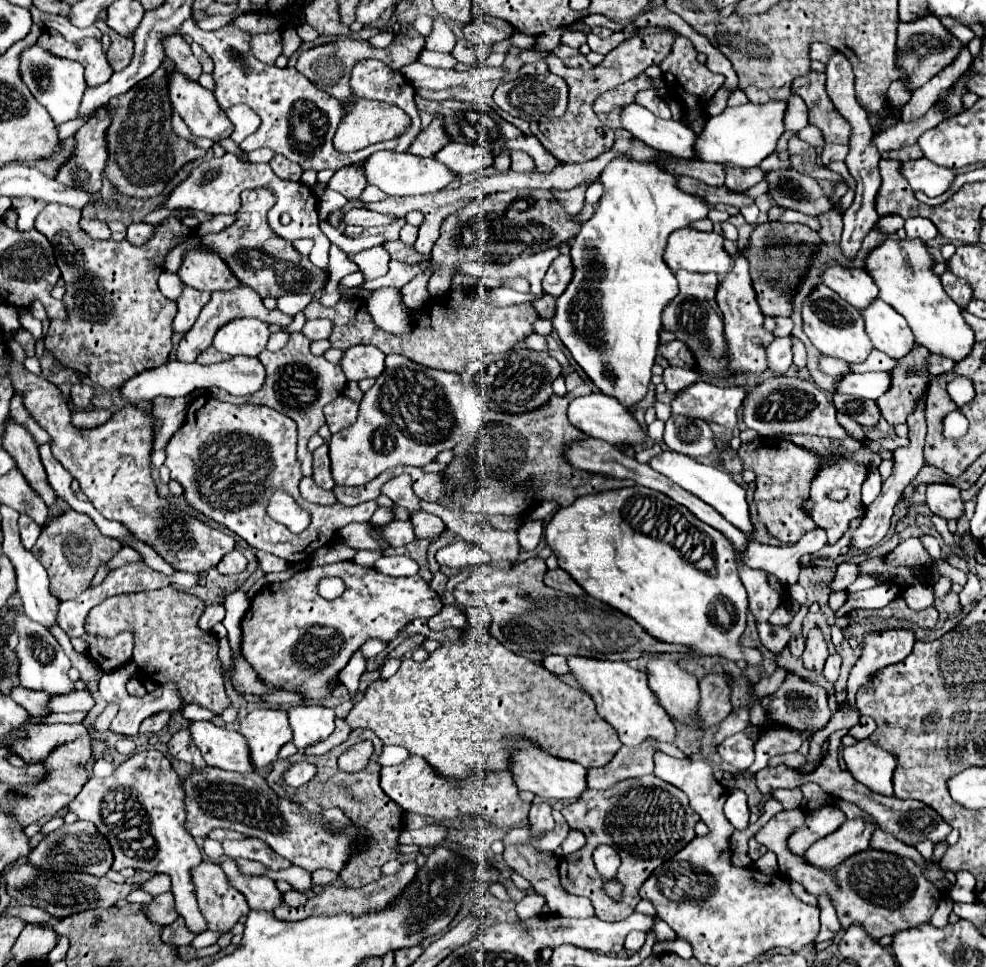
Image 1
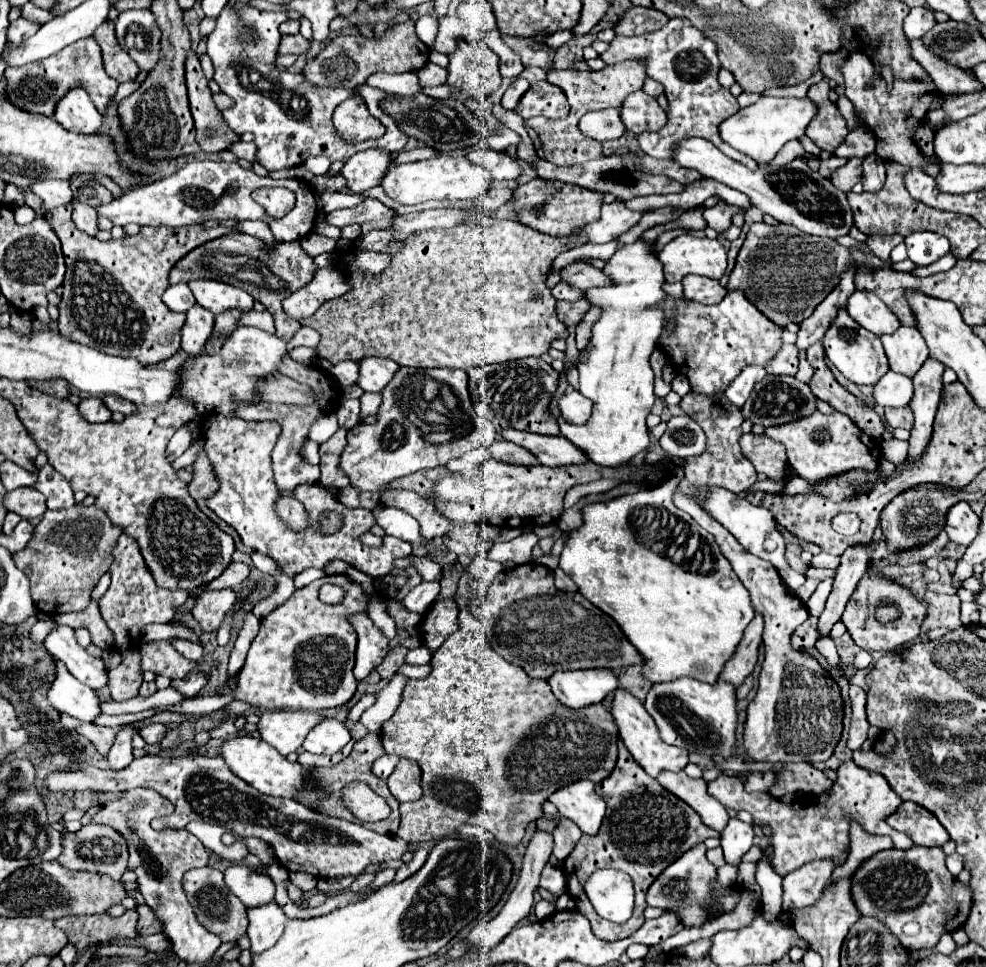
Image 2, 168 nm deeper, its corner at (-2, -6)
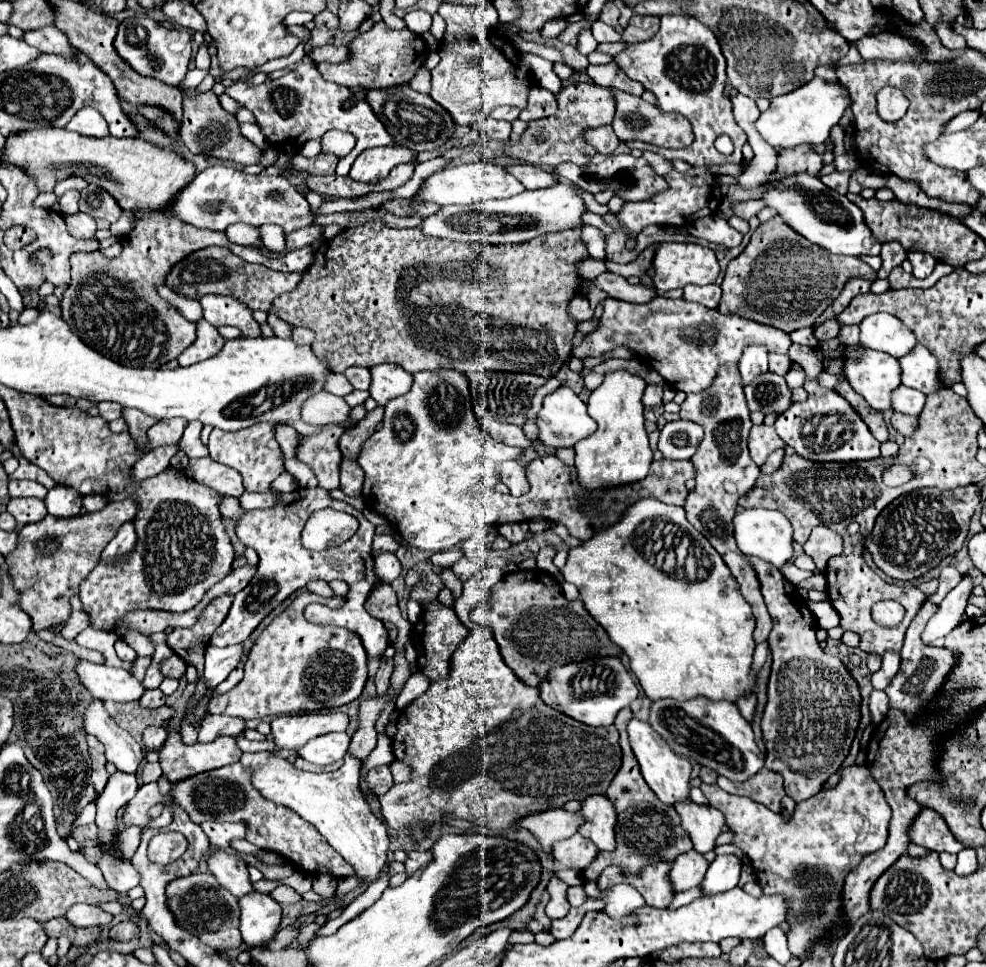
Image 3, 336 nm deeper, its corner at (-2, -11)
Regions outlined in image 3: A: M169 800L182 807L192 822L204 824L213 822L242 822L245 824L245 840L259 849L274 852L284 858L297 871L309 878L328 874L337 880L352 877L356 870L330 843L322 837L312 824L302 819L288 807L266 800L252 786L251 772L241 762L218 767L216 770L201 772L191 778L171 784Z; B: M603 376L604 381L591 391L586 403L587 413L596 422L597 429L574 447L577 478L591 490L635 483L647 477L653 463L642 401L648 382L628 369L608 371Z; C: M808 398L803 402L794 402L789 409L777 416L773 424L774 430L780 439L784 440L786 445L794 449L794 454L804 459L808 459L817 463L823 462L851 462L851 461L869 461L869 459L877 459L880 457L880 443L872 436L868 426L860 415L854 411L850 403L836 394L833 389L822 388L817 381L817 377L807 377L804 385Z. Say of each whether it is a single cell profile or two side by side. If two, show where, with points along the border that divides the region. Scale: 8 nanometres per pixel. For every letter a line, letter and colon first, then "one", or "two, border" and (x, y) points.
A: one
B: one
C: one

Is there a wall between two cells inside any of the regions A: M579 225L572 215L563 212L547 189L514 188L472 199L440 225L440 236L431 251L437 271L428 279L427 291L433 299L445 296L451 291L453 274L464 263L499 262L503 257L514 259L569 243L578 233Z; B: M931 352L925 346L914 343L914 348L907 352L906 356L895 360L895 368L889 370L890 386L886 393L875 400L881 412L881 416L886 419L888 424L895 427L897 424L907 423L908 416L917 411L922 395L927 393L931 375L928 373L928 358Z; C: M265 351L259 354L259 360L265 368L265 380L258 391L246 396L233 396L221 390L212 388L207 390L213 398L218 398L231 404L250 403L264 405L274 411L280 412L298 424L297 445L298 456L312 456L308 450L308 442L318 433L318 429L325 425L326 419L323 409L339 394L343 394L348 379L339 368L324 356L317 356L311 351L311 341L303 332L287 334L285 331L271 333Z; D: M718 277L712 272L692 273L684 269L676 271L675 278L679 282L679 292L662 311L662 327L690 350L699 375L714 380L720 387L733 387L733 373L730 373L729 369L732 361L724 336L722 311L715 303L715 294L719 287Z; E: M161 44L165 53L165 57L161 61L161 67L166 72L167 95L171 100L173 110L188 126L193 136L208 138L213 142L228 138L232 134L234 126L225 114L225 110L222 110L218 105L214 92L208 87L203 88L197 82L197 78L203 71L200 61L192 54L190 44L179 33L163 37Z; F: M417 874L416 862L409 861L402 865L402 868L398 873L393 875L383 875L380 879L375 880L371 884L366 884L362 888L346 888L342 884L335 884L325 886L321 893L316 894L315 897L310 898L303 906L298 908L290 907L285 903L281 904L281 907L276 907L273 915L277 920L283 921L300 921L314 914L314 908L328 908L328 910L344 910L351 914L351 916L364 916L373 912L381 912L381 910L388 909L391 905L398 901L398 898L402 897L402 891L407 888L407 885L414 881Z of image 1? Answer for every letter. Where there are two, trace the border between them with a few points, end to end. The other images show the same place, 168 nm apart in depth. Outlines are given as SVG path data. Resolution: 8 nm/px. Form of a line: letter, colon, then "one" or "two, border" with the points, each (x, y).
A: one
B: one
C: two, border (290, 334), (286, 343), (280, 349), (276, 351), (265, 350)
D: one
E: two, border (165, 56), (167, 55), (180, 71), (196, 81)
F: one

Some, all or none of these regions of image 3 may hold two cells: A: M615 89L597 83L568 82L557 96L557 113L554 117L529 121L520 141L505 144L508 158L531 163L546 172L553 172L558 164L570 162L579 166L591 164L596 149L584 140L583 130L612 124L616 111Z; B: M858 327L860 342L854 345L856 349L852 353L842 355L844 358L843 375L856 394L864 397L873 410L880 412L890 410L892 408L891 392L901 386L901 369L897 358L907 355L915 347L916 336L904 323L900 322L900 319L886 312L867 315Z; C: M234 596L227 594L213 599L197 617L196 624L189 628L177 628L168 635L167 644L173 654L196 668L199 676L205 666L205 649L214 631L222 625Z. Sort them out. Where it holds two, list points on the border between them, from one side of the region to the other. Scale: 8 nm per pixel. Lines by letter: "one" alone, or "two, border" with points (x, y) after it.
A: one
B: two, border (859, 343), (861, 342), (872, 349), (892, 354), (896, 358)
C: one

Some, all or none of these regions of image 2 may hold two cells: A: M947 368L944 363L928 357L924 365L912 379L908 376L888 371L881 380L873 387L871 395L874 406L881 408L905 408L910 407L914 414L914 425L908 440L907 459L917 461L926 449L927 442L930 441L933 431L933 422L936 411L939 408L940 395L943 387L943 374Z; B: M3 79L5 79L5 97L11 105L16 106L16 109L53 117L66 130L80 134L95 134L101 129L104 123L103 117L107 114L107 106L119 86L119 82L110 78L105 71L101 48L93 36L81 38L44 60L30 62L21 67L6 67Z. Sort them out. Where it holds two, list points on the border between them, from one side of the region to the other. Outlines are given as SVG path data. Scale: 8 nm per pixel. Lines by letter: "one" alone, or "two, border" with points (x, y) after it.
A: two, border (912, 379), (914, 394), (911, 397), (909, 406)
B: two, border (53, 116), (55, 106), (74, 87), (80, 86), (87, 93), (102, 117)

